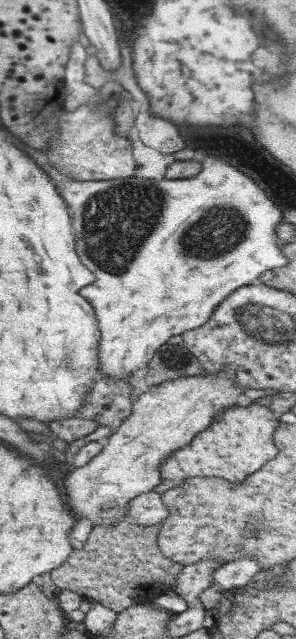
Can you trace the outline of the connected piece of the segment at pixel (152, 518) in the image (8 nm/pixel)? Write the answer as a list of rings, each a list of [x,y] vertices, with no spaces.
[[[149,491],[132,498],[123,521],[140,526],[154,526],[163,522],[166,517],[168,509],[160,494]]]

